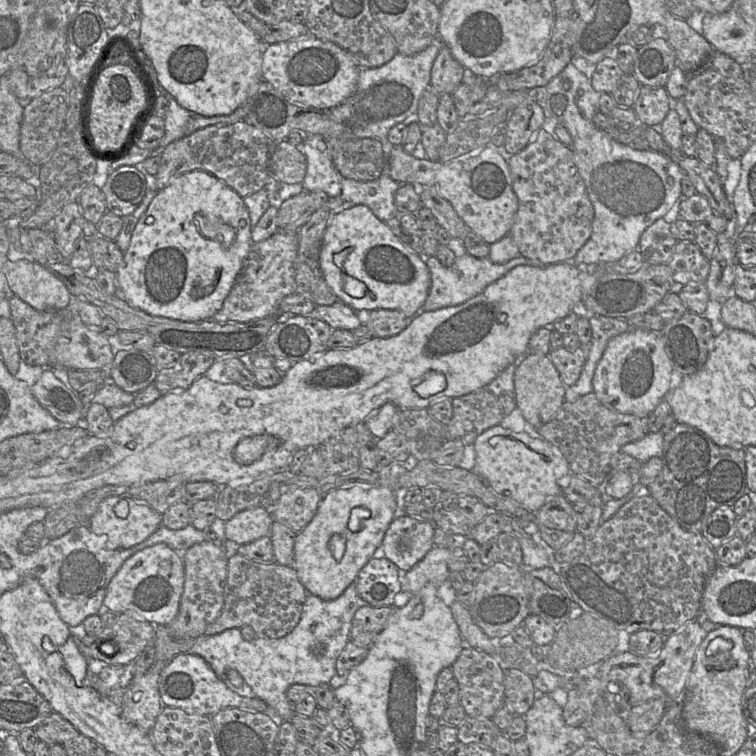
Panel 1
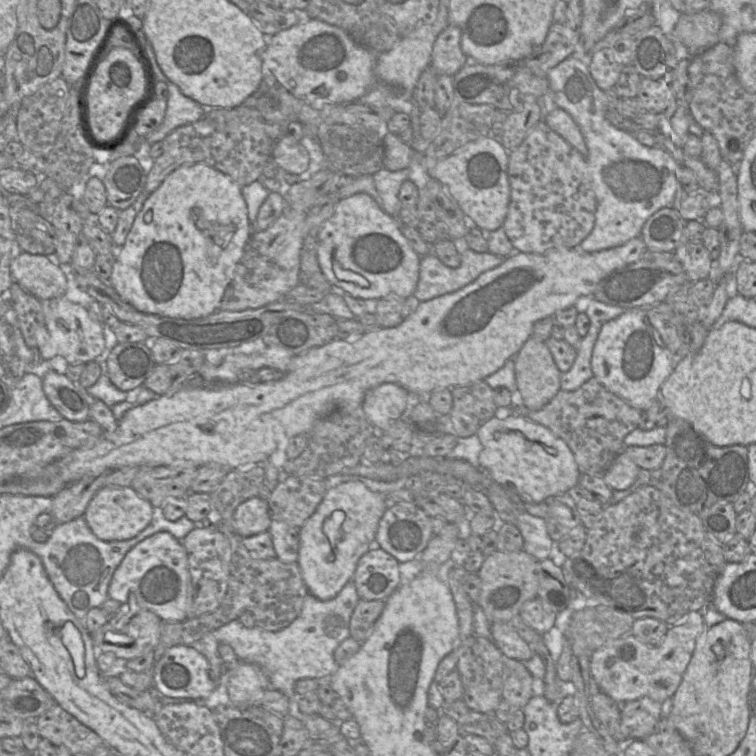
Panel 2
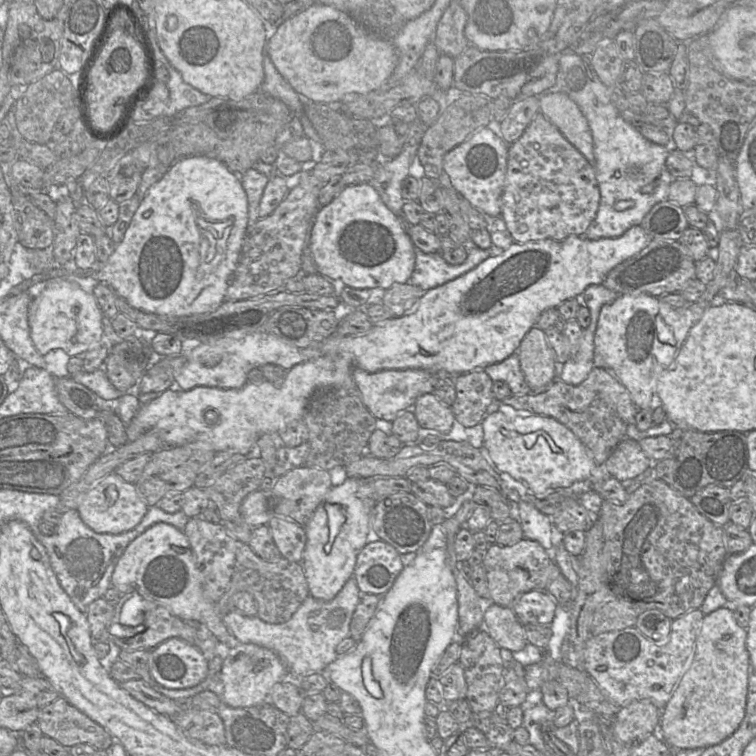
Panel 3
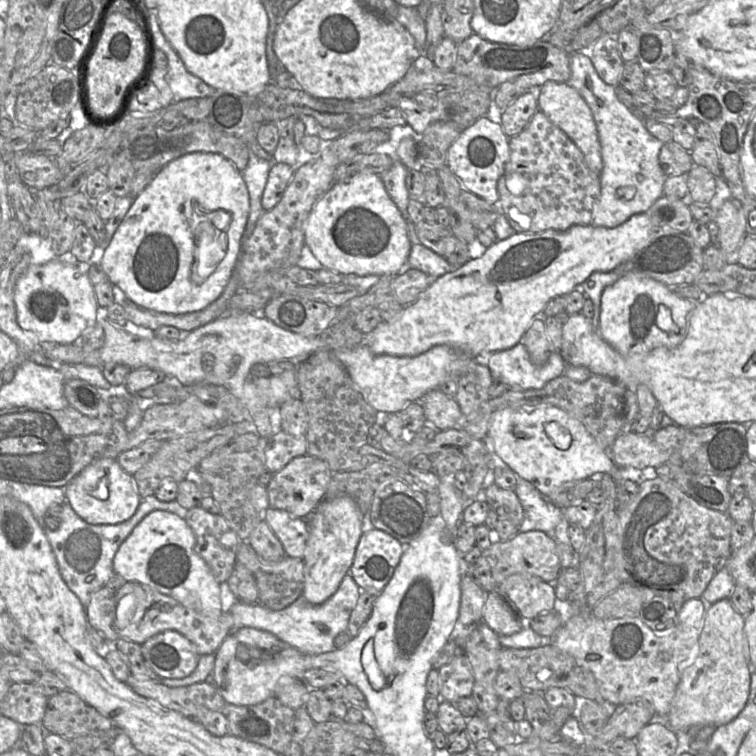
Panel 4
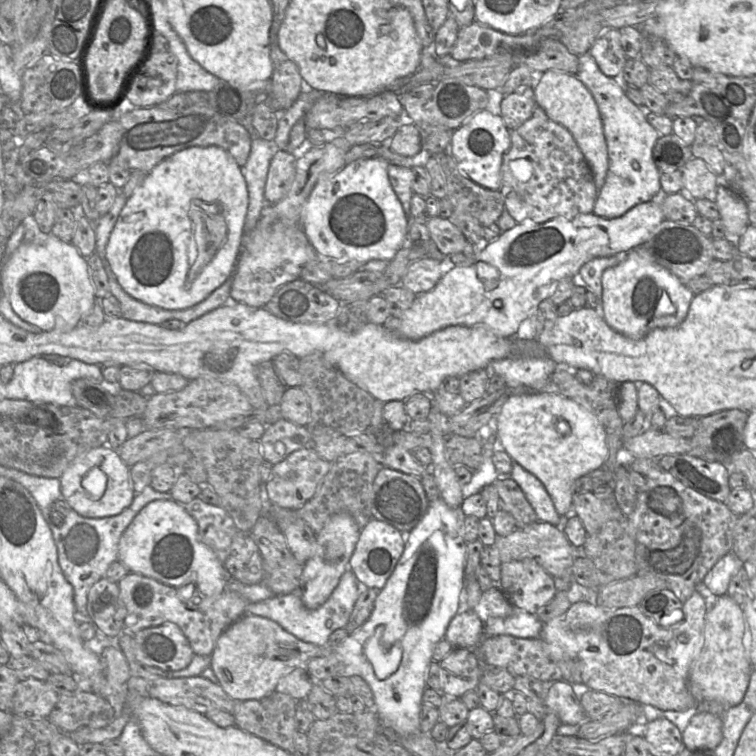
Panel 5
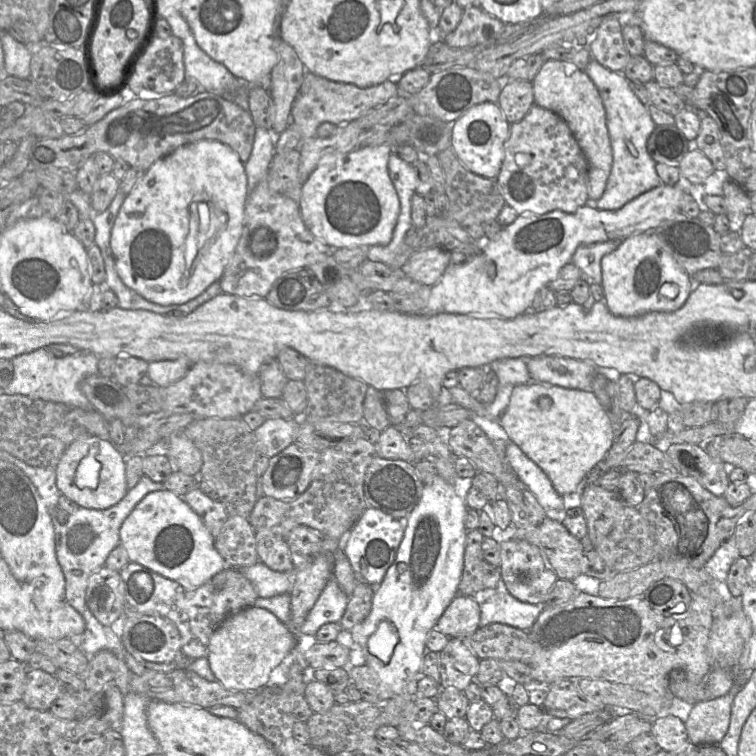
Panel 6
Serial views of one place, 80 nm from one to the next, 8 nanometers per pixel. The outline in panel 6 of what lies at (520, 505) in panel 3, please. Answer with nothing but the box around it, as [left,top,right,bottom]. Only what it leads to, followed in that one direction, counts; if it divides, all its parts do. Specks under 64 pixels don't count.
[506,441,566,523]

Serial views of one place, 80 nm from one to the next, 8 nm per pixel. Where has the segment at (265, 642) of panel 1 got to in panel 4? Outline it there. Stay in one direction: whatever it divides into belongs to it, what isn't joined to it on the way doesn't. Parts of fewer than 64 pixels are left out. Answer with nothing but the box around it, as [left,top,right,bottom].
[229,573,360,654]

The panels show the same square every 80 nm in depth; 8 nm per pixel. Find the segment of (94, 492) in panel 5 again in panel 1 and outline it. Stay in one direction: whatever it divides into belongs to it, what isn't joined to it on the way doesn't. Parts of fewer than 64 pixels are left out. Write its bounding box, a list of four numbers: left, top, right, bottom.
[88,496,162,549]

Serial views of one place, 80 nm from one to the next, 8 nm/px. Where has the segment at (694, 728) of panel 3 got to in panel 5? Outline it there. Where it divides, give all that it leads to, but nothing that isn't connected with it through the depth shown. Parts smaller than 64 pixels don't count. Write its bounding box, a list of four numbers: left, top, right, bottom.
[688,594,751,708]

